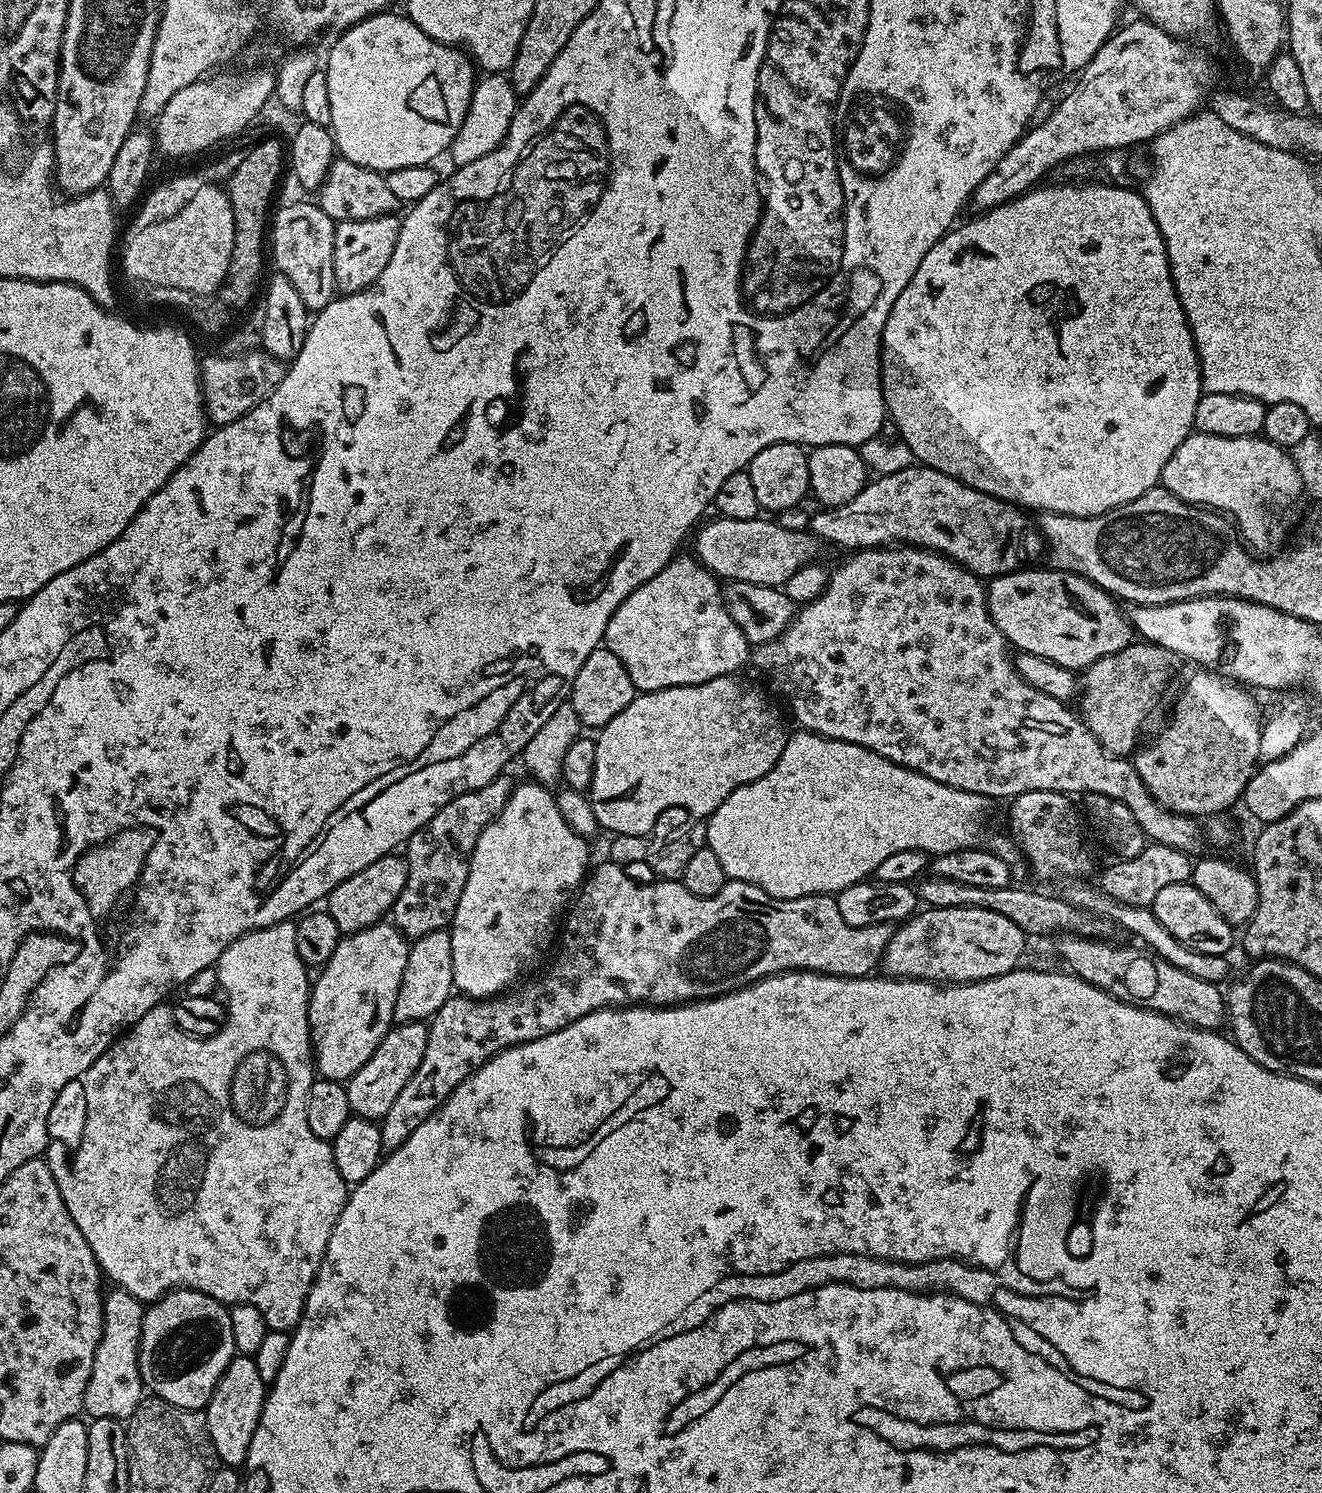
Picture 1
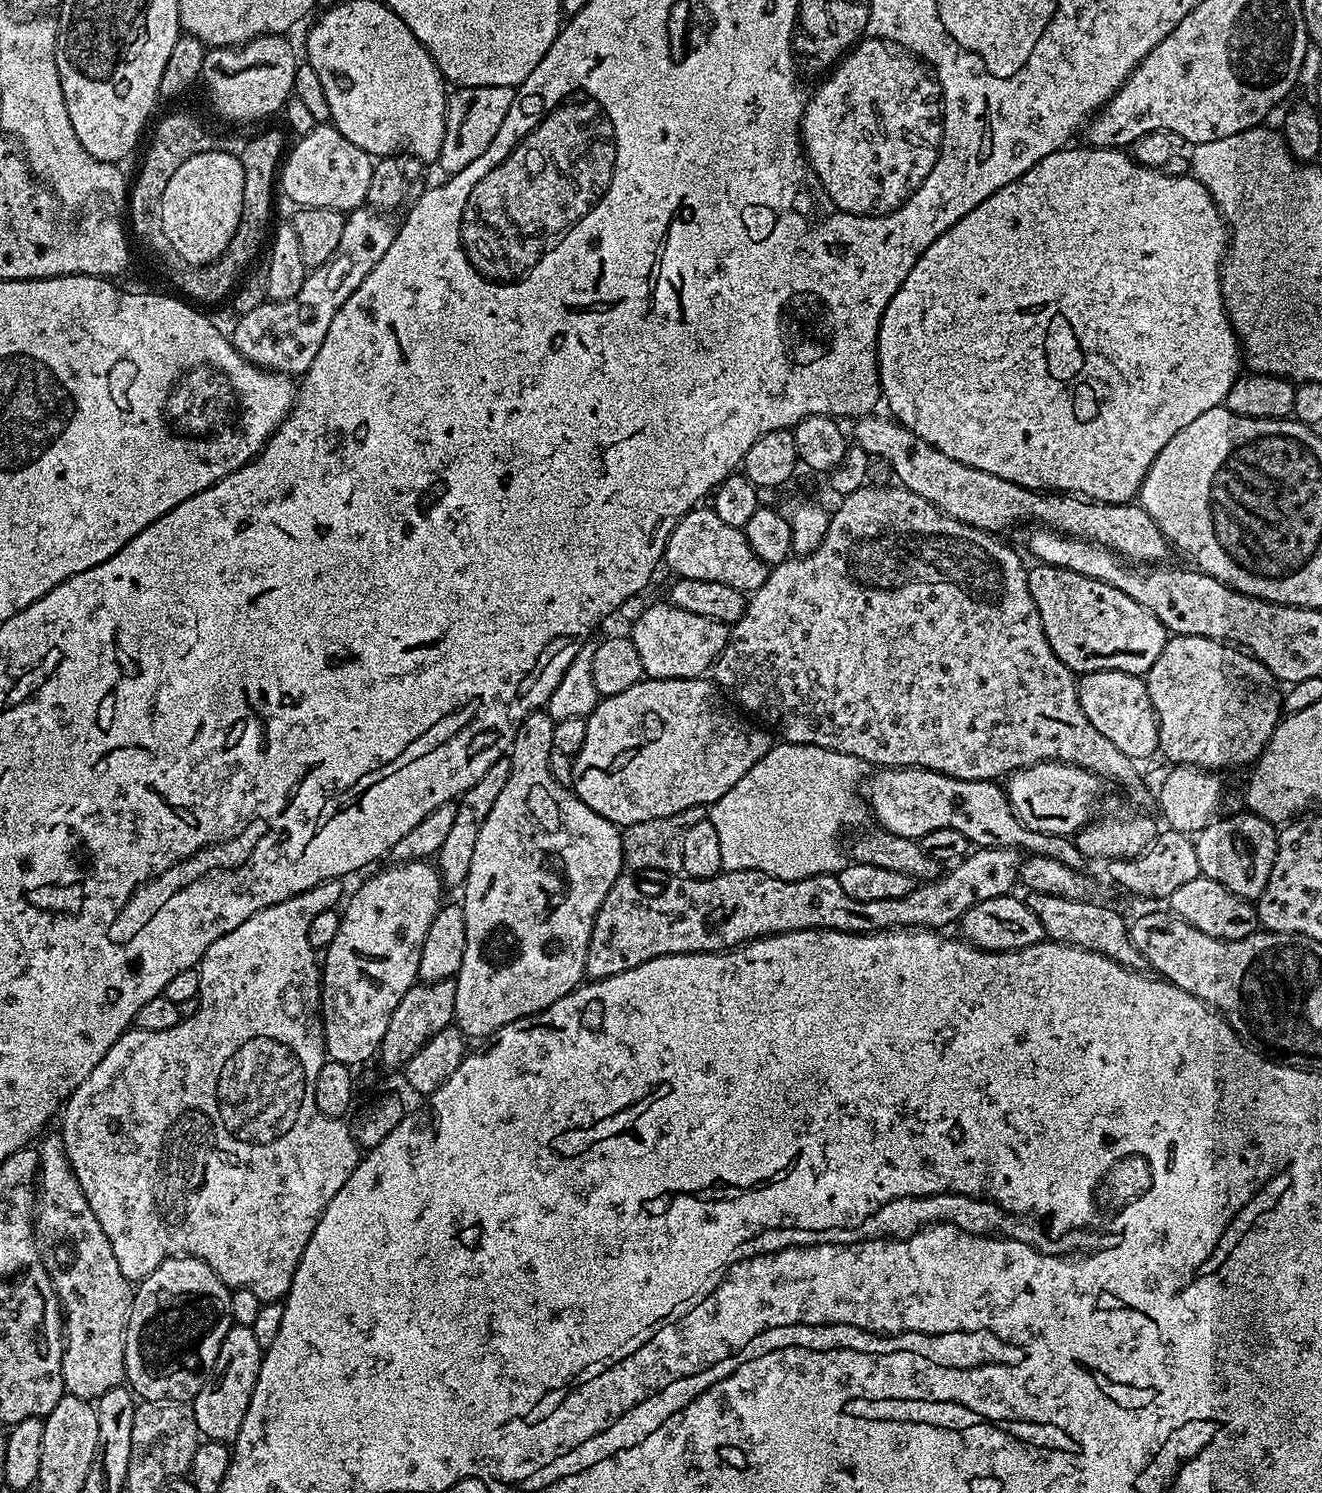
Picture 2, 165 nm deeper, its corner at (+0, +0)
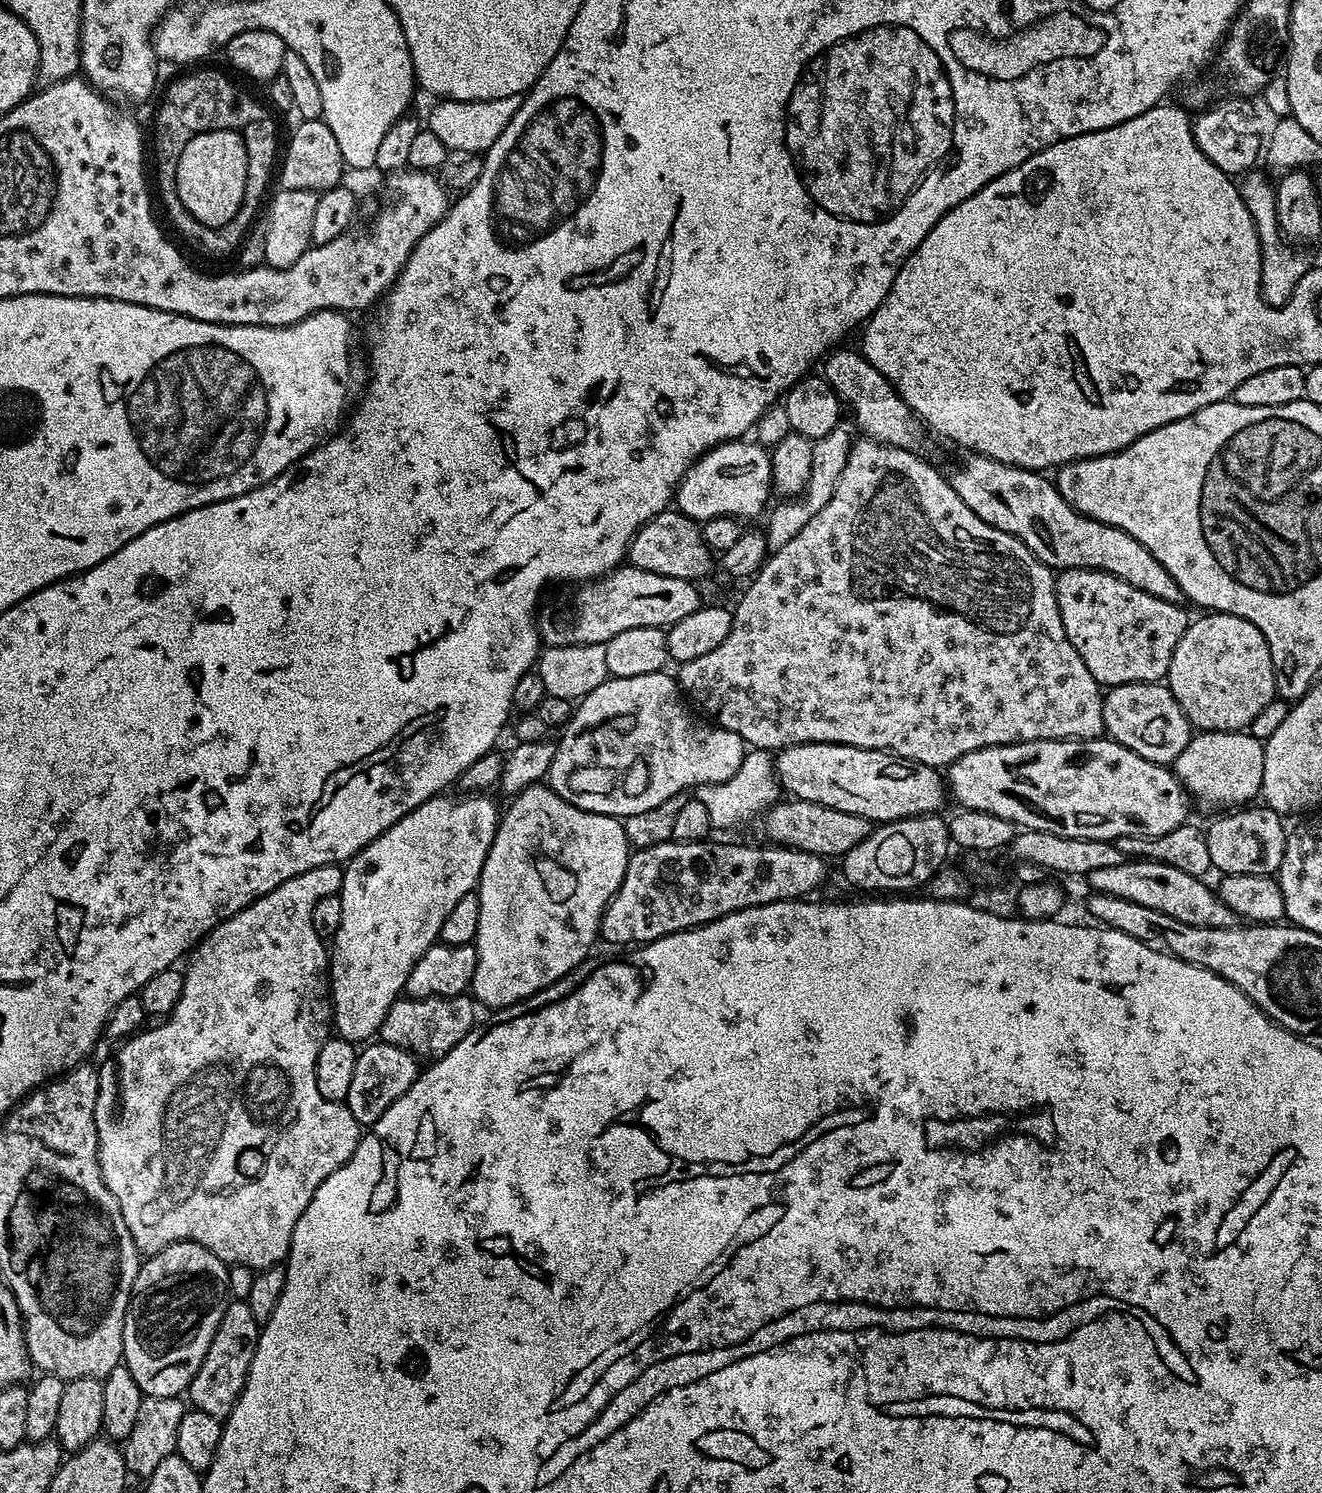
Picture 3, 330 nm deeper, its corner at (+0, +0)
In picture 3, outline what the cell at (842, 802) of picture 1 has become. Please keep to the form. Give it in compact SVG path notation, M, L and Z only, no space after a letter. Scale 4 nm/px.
M768 750L745 751L742 766L738 773L724 783L700 784L693 789L692 796L710 814L710 820L715 829L732 828L737 823L744 824L751 816L759 817L777 803L778 781L774 767L774 756Z

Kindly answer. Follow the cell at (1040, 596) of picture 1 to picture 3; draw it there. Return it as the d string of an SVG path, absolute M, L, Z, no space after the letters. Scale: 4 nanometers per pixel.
M1089 568L1063 569L1056 576L1056 598L1070 646L1078 650L1082 662L1086 662L1086 670L1094 674L1101 686L1163 681L1168 675L1170 658L1174 658L1174 646L1178 646L1190 623L1190 616L1183 612L1181 605L1162 602L1162 598L1154 598L1154 594L1146 594L1146 590L1130 586L1130 582L1122 582L1122 578L1114 578L1114 574Z

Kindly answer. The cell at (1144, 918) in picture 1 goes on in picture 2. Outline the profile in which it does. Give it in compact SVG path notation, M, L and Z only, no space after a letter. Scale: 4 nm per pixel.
M880 768L867 777L867 788L871 815L890 834L919 842L930 830L958 830L976 848L1015 848L1034 856L1056 858L1071 868L1085 867L1086 859L1069 837L1035 832L1023 824L1012 812L1007 791L997 781L950 778L925 768Z

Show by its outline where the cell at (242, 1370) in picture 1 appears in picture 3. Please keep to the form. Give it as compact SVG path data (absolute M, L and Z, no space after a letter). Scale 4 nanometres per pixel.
M232 1300L228 1303L222 1314L222 1322L218 1322L218 1330L214 1330L210 1350L206 1350L206 1358L202 1358L202 1366L198 1366L198 1374L194 1374L188 1387L186 1396L191 1407L202 1410L202 1414L210 1414L210 1418L218 1418L221 1422L228 1419L240 1397L240 1391L244 1389L261 1327L261 1321L254 1318L247 1302Z

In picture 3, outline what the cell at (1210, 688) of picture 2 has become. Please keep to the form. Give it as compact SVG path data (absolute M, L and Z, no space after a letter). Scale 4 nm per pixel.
M1225 612L1204 614L1201 620L1193 619L1182 634L1178 646L1174 646L1174 658L1170 658L1166 683L1174 694L1182 714L1186 714L1193 729L1201 732L1239 732L1247 729L1268 708L1271 700L1277 699L1276 671L1270 658L1266 638L1246 618L1231 616Z

